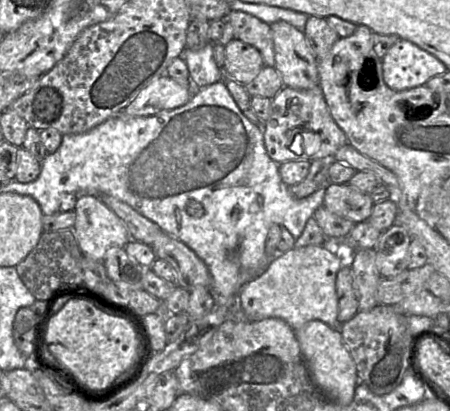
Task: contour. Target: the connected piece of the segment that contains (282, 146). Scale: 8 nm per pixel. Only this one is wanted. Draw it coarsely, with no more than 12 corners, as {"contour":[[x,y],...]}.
{"contour":[[284,86],[261,129],[277,164],[348,143],[320,87]]}

